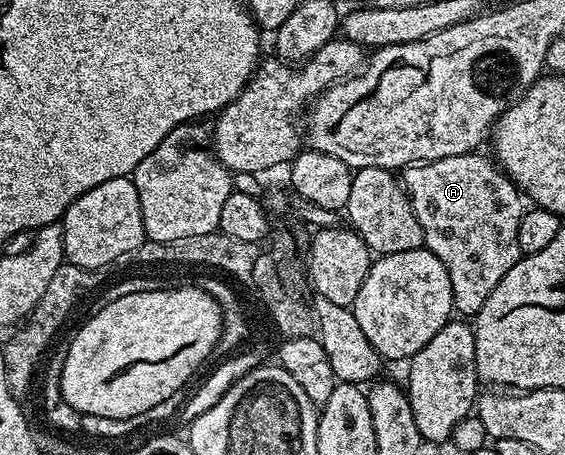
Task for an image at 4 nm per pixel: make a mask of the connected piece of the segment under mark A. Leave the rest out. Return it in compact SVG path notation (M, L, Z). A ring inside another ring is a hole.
M476 151L424 161L407 166L401 173L401 184L410 196L417 223L421 223L423 244L445 263L454 312L467 319L485 307L493 287L519 262L517 227L521 227L525 212L519 186L490 156L481 154Z

